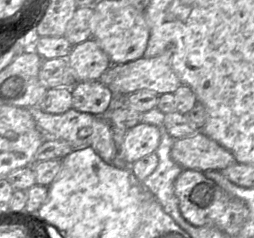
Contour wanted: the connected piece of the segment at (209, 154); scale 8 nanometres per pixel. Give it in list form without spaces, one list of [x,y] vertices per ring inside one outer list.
[[[203,131],[175,139],[171,157],[184,169],[202,172],[221,171],[236,162],[230,151],[209,138]]]

